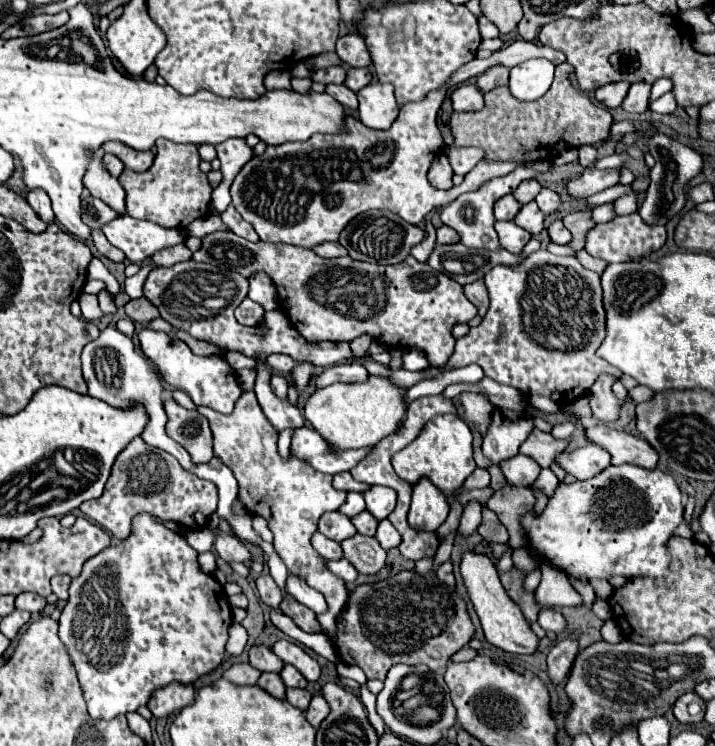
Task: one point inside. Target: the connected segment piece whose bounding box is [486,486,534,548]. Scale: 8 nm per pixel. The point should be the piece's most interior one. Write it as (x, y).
(510, 503)

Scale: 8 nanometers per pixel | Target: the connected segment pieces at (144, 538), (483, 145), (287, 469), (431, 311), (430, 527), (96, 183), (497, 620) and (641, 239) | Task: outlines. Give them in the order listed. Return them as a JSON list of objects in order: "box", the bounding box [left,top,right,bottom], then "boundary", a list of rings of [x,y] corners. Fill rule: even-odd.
[{"box":[60,512,232,720],"boundary":[[[140,512],[138,516],[132,518],[132,532],[128,538],[124,540],[116,540],[112,542],[108,548],[104,548],[100,554],[92,556],[90,560],[84,562],[82,572],[78,578],[74,578],[70,582],[70,598],[68,604],[64,606],[62,614],[60,614],[60,640],[68,650],[68,656],[76,668],[78,674],[78,682],[80,682],[80,690],[82,696],[86,700],[88,706],[88,714],[94,720],[112,720],[118,714],[128,714],[128,712],[136,712],[140,706],[144,706],[152,692],[158,688],[164,688],[172,682],[180,682],[180,684],[192,684],[196,682],[200,676],[216,670],[224,658],[224,646],[228,642],[228,628],[232,624],[232,608],[228,604],[228,596],[222,588],[222,584],[208,572],[202,572],[200,564],[198,564],[198,552],[184,540],[184,536],[180,536],[178,532],[168,530],[162,522],[158,522],[152,514]]]},{"box":[450,64,612,164],"boundary":[[[558,64],[554,82],[550,90],[534,100],[534,102],[520,102],[516,100],[506,86],[494,88],[492,92],[484,94],[486,106],[480,112],[454,112],[450,118],[450,132],[454,136],[454,146],[476,146],[484,150],[486,162],[514,162],[514,164],[528,164],[548,160],[552,162],[568,148],[580,148],[584,144],[594,144],[608,138],[612,116],[606,108],[594,104],[588,96],[576,90],[568,74],[572,66]]]},{"box":[196,392,350,644],"boundary":[[[242,392],[232,414],[220,414],[206,406],[196,406],[196,412],[206,416],[210,422],[210,430],[214,434],[214,456],[218,456],[234,472],[240,484],[238,498],[250,514],[260,514],[268,520],[268,526],[274,532],[274,550],[288,566],[288,572],[304,576],[312,588],[320,590],[326,596],[328,612],[318,616],[318,622],[322,624],[328,640],[334,644],[336,616],[344,608],[350,590],[346,588],[344,580],[326,570],[324,560],[312,548],[310,538],[318,530],[320,516],[324,512],[338,510],[344,504],[346,492],[334,490],[332,476],[316,472],[314,468],[308,468],[308,464],[300,464],[300,460],[294,456],[290,456],[288,462],[278,456],[278,434],[272,432],[272,426],[264,420],[254,392]]]},{"box":[192,230,478,366],"boundary":[[[232,230],[212,232],[202,238],[202,248],[192,256],[196,262],[210,262],[220,264],[224,268],[236,268],[238,274],[250,278],[256,272],[264,272],[270,276],[278,290],[278,304],[284,306],[284,314],[294,324],[294,328],[304,336],[308,342],[350,342],[362,334],[370,334],[384,346],[398,346],[398,348],[418,348],[426,354],[430,366],[442,366],[454,352],[456,338],[452,336],[452,328],[456,324],[468,324],[478,310],[474,304],[464,296],[462,286],[456,284],[452,278],[444,276],[442,272],[434,270],[430,264],[418,262],[416,258],[408,256],[404,262],[394,266],[380,266],[352,260],[350,256],[344,258],[320,258],[308,248],[296,248],[290,244],[272,244],[272,242],[250,242],[246,238],[236,236]]]},{"box":[408,478,450,532],"boundary":[[[420,478],[412,486],[412,504],[408,512],[408,524],[414,530],[436,532],[448,518],[450,506],[444,492],[440,492],[430,480]]]},{"box":[84,148,126,216],"boundary":[[[100,148],[94,152],[92,164],[88,166],[88,172],[84,176],[84,186],[90,190],[92,196],[100,198],[104,204],[108,204],[114,212],[118,212],[118,216],[126,214],[126,206],[124,206],[124,188],[120,186],[118,178],[112,178],[106,168],[102,166],[102,152]]]},{"box":[460,552,538,654],"boundary":[[[464,552],[462,562],[460,562],[460,574],[462,574],[464,586],[468,590],[468,596],[474,604],[474,610],[476,610],[480,622],[482,622],[482,630],[484,630],[486,640],[492,646],[496,646],[500,650],[506,650],[506,652],[512,652],[512,654],[532,654],[532,652],[536,652],[538,638],[530,630],[530,624],[522,616],[520,608],[510,600],[510,596],[502,588],[500,578],[498,578],[498,570],[496,570],[492,558],[486,556],[486,554],[478,554],[478,552]]]},{"box":[586,212,666,262],"boundary":[[[638,212],[628,214],[628,216],[616,216],[610,222],[604,224],[596,224],[592,230],[588,230],[586,234],[586,252],[590,256],[602,258],[606,262],[632,262],[632,260],[644,260],[646,254],[652,254],[656,250],[660,250],[666,242],[666,230],[658,224],[650,226],[646,224]]]}]

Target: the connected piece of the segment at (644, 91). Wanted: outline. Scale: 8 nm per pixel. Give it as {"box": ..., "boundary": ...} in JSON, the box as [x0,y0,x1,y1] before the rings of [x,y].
{"box":[622,82,650,112],"boundary":[[[640,82],[640,84],[632,84],[624,102],[622,102],[622,110],[626,112],[646,112],[648,110],[648,96],[650,96],[650,86]]]}

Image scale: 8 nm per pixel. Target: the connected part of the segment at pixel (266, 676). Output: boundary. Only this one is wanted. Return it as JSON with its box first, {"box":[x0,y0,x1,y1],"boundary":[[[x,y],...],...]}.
{"box":[258,672,286,698],"boundary":[[[264,672],[258,680],[258,686],[262,690],[266,690],[268,694],[272,694],[274,698],[284,698],[284,692],[286,692],[286,686],[284,682],[280,680],[278,674],[270,674],[270,672]]]}

